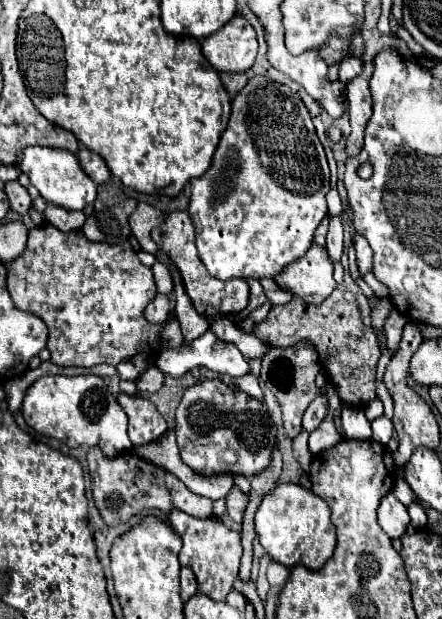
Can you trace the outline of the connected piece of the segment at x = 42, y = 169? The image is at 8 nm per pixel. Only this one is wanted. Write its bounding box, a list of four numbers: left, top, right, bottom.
[20,147,96,209]

